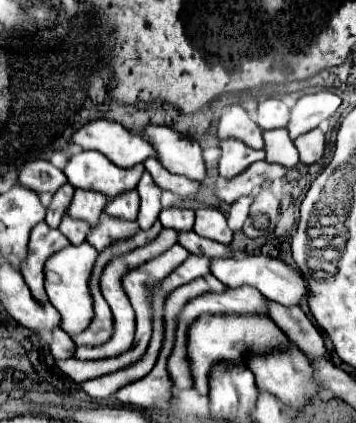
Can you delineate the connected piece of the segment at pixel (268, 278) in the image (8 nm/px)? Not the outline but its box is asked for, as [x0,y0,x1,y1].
[211,256,307,306]

